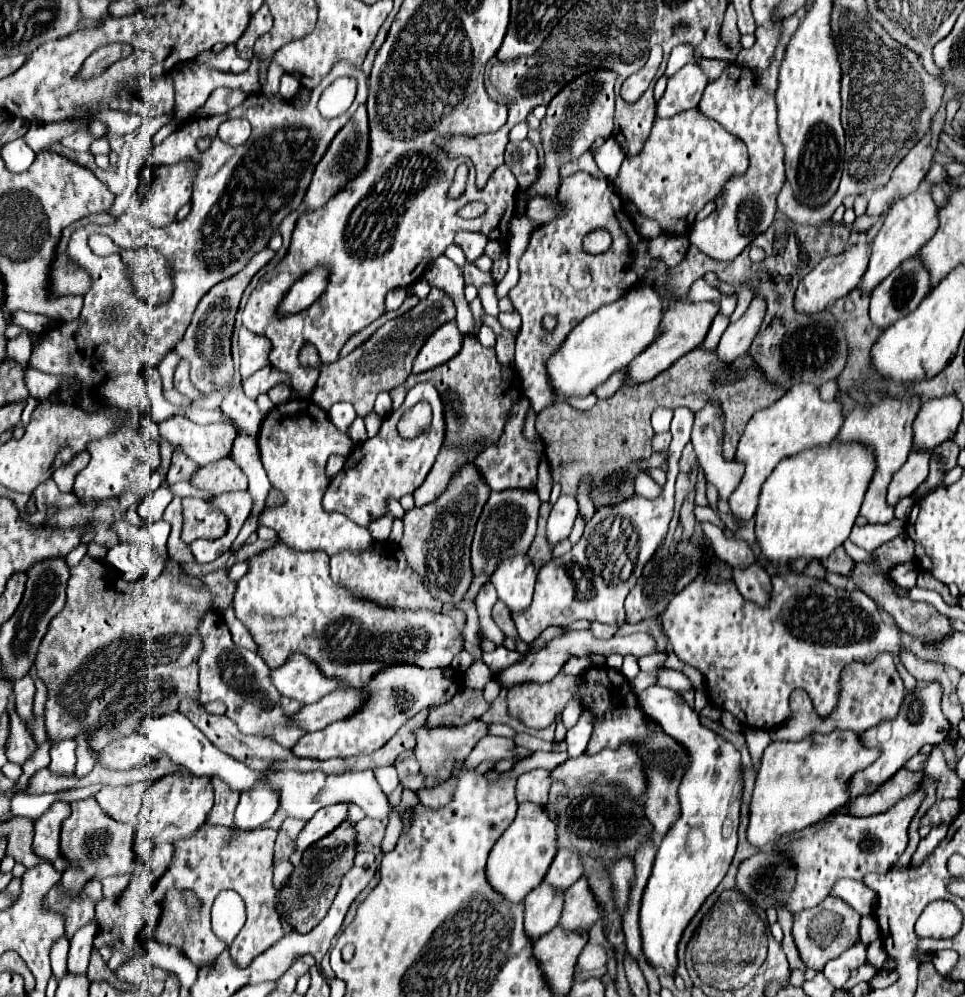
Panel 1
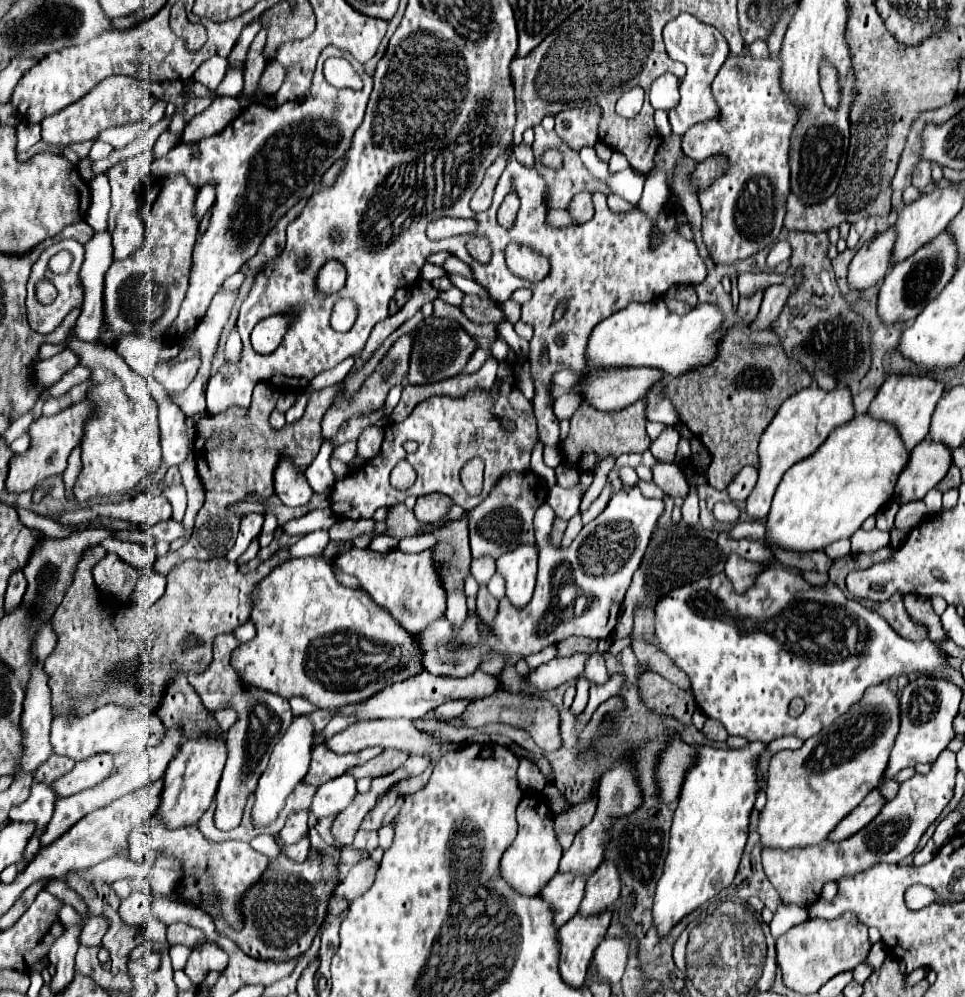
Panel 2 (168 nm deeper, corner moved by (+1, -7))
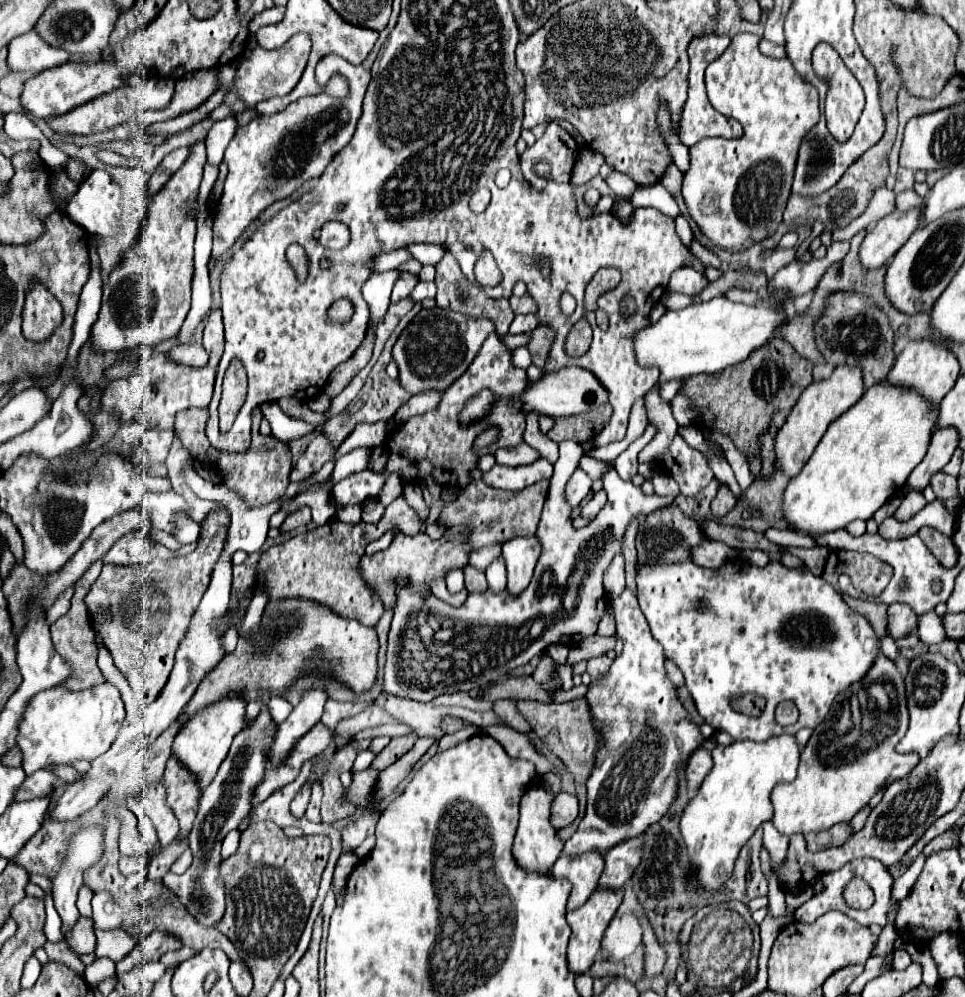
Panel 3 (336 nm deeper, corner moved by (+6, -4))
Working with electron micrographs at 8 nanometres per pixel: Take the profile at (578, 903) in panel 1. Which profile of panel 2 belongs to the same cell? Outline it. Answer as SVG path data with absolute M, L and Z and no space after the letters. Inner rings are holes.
M604 861L586 883L586 895L580 905L580 915L598 915L620 897L620 869L614 861Z

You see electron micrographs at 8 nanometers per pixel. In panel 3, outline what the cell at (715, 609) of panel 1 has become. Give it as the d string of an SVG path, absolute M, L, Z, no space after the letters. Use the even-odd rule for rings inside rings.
M683 562L683 564L669 564L669 566L637 566L637 598L639 598L639 606L651 626L651 634L653 638L663 646L665 650L665 656L669 660L673 660L679 670L683 672L685 676L685 686L699 710L699 714L703 716L703 720L713 728L713 730L723 730L727 734L731 734L735 740L765 740L765 738L771 738L771 736L781 736L781 734L795 734L797 730L801 728L815 728L829 712L835 696L839 692L843 692L847 686L855 684L855 682L861 682L861 678L865 678L865 674L871 670L873 662L877 660L879 656L879 638L875 634L875 630L869 626L869 622L857 614L855 610L851 610L839 592L835 592L835 588L831 584L827 584L823 578L819 576L813 576L807 568L805 570L795 570L795 568L787 568L783 566L781 562L769 562L767 566L759 568L759 566L753 566L749 562L729 562L727 566L719 568L719 570L705 570L703 566L697 566L693 562ZM743 694L759 694L765 698L765 710L759 714L759 716L747 716L747 714L739 714L735 708L733 708L733 700L737 696L743 696ZM783 700L793 700L799 708L799 720L797 724L793 726L779 726L775 722L775 708L779 702Z

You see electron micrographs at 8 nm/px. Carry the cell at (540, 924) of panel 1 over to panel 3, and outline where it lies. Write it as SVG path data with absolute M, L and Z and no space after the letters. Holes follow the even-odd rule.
M587 852L581 856L565 856L561 854L551 868L551 876L557 880L571 882L571 894L567 902L567 910L579 908L587 902L591 892L597 888L597 880L603 870L603 854Z

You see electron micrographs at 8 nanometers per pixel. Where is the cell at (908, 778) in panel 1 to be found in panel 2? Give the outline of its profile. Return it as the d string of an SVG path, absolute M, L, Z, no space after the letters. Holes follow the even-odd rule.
M876 789L874 793L870 793L870 797L866 797L866 801L862 801L858 809L854 809L854 813L850 813L850 817L846 817L846 821L838 823L838 827L828 835L828 841L844 841L856 835L862 827L866 827L878 815L882 805L884 801Z

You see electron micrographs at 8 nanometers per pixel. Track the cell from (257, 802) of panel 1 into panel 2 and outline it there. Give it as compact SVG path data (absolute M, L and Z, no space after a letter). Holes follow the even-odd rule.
M308 715L294 717L288 731L278 739L278 743L276 743L272 755L270 755L268 767L258 781L258 789L254 793L256 803L254 803L254 811L252 811L252 817L254 817L256 825L260 825L260 827L270 825L278 817L280 809L284 807L286 797L304 779L304 775L308 773L308 765L310 765L312 741L314 741L314 721Z

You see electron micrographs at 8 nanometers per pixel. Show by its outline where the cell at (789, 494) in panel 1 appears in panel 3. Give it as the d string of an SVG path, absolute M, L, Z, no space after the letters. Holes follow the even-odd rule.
M887 382L871 386L853 408L831 422L809 462L789 480L781 502L785 522L793 522L793 532L817 536L841 530L853 520L869 520L885 500L905 484L911 470L923 460L933 428L935 412L915 392L889 386Z

